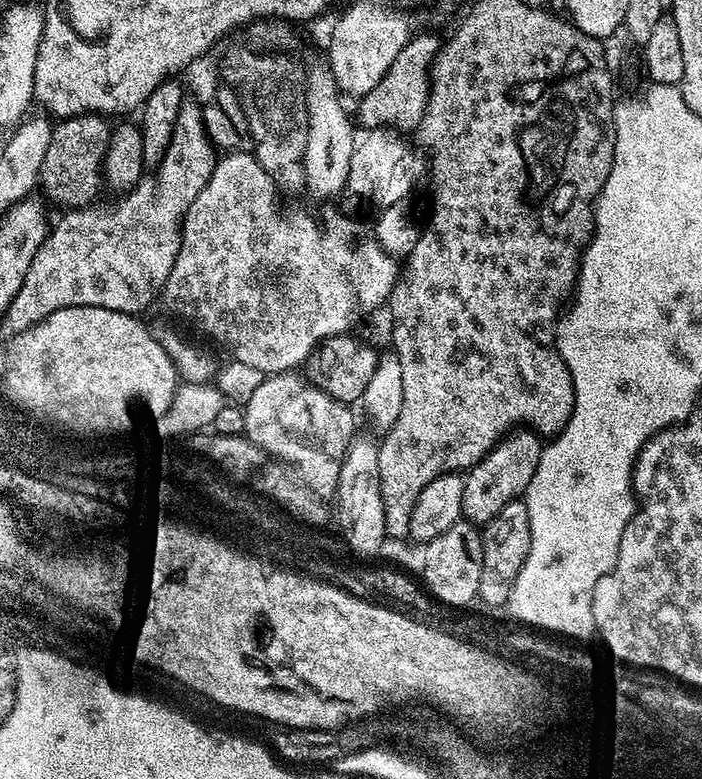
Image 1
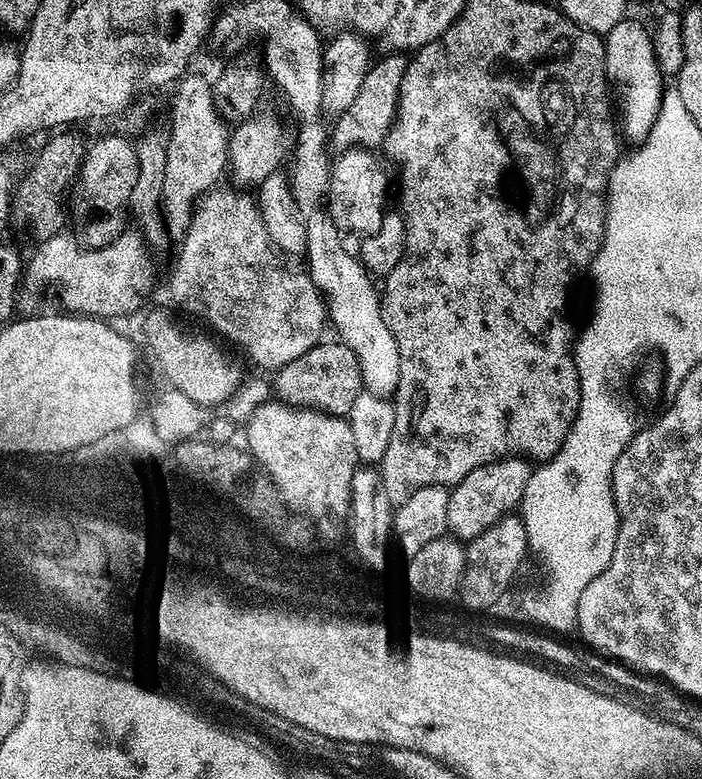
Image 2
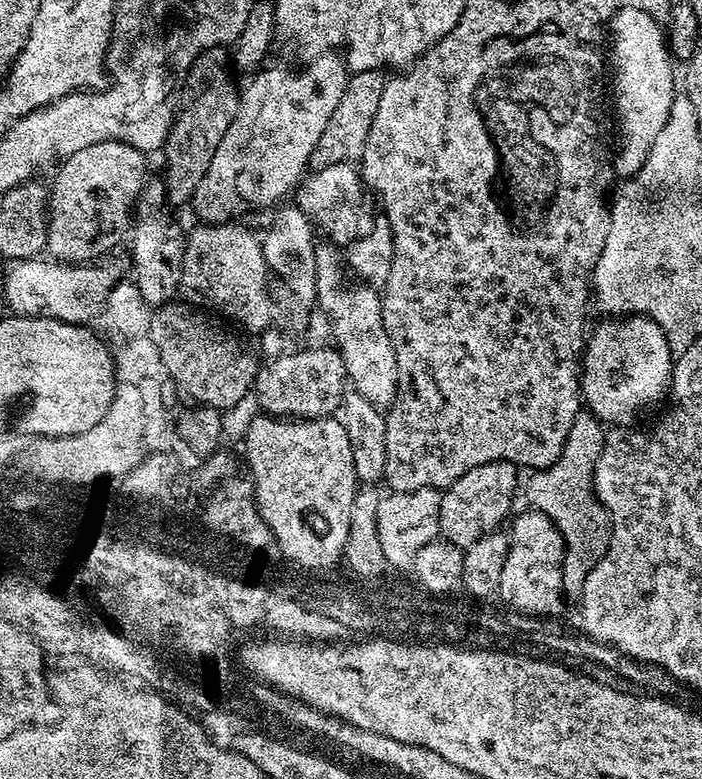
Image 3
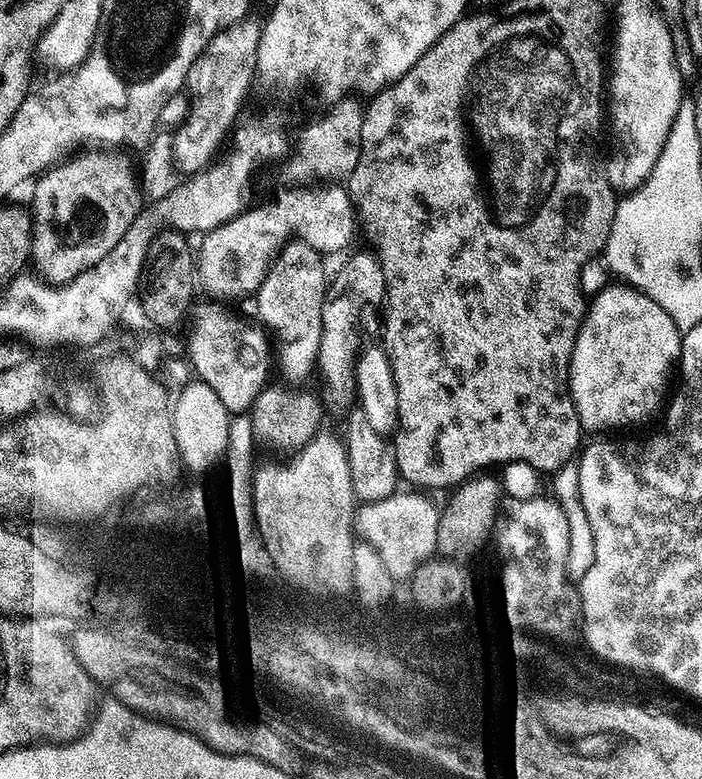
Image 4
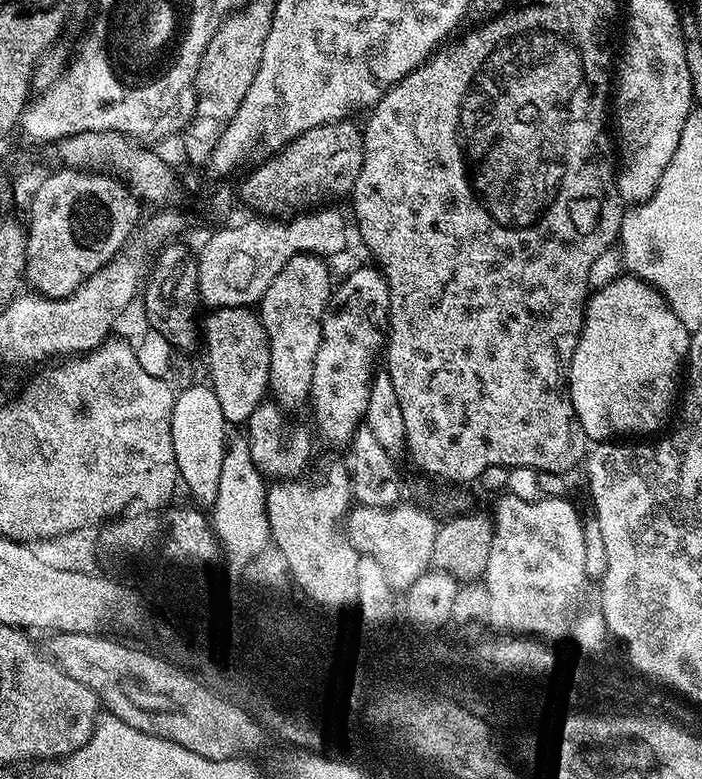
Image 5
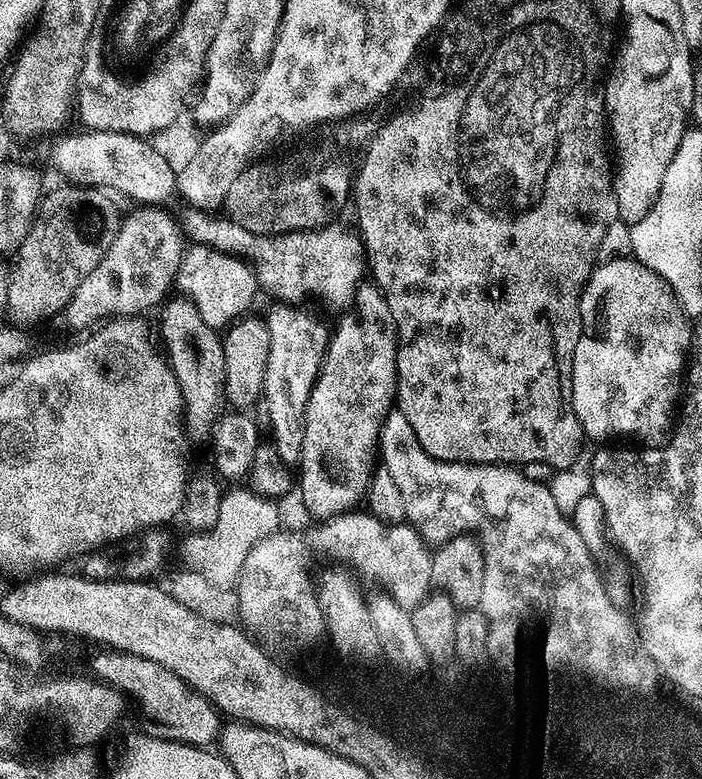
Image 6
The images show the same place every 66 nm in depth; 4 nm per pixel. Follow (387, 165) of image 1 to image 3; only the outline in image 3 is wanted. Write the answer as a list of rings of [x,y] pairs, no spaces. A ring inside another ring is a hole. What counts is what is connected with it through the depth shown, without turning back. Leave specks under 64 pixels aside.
[[[351,163],[335,164],[317,168],[305,175],[294,192],[295,203],[314,218],[317,229],[325,232],[327,239],[337,246],[347,246],[358,242],[358,238],[370,234],[374,212],[368,209],[369,197],[366,195],[364,181]]]

